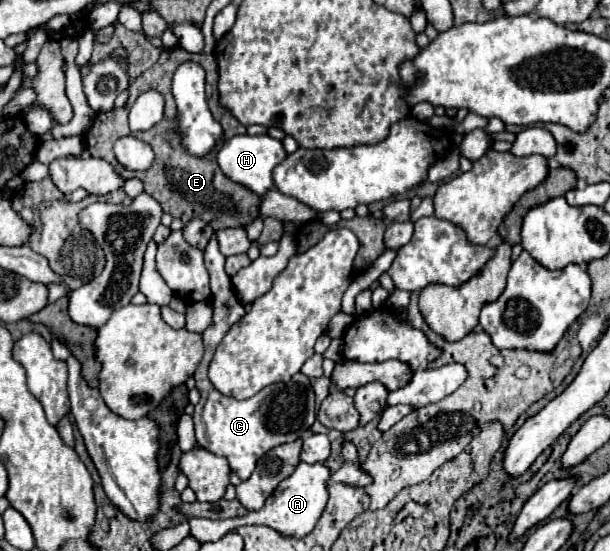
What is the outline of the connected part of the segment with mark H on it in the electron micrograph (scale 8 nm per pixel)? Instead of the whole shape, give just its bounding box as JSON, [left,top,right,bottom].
[218,134,288,196]

